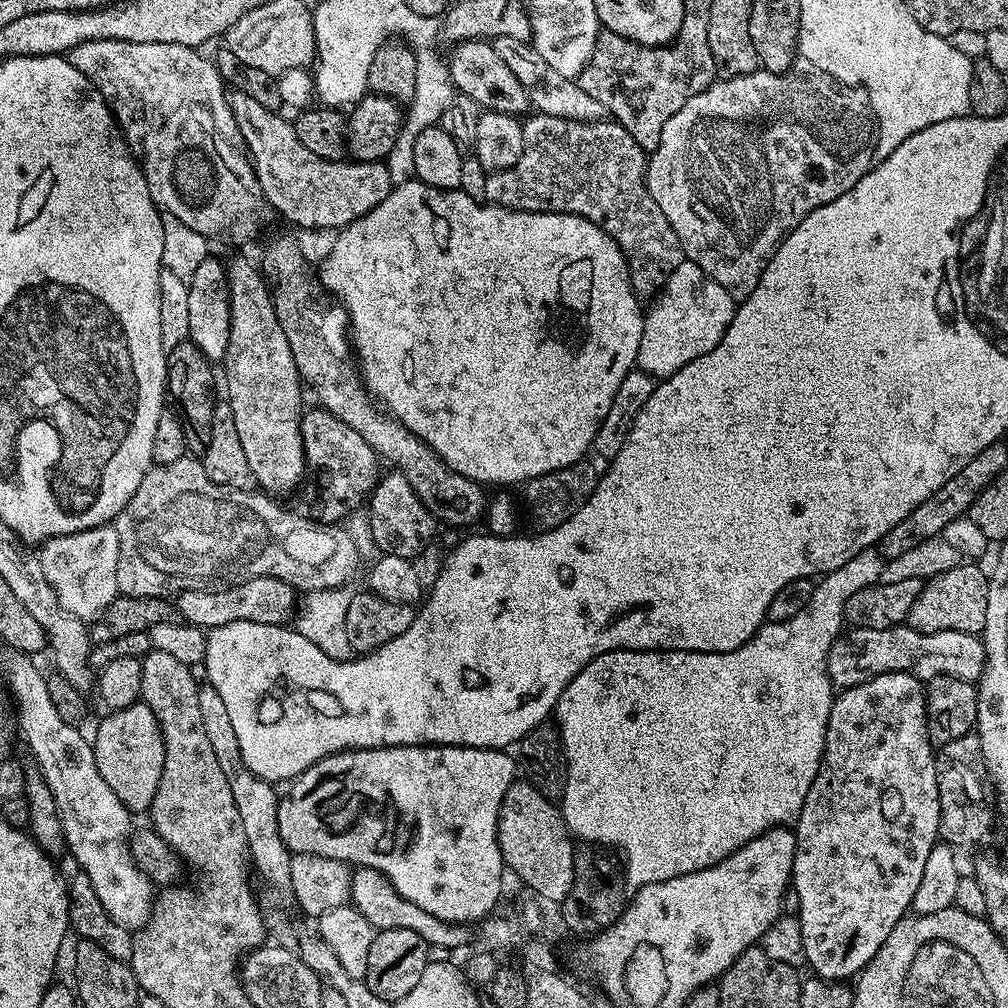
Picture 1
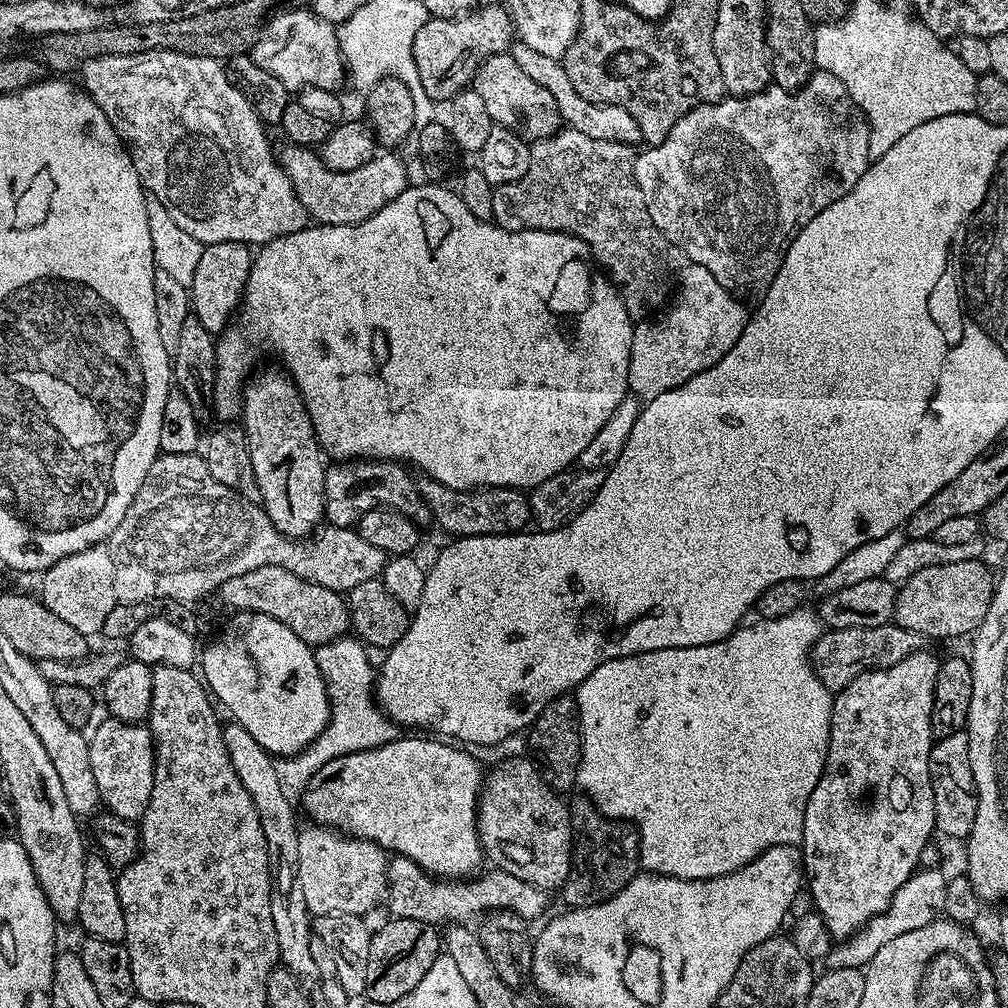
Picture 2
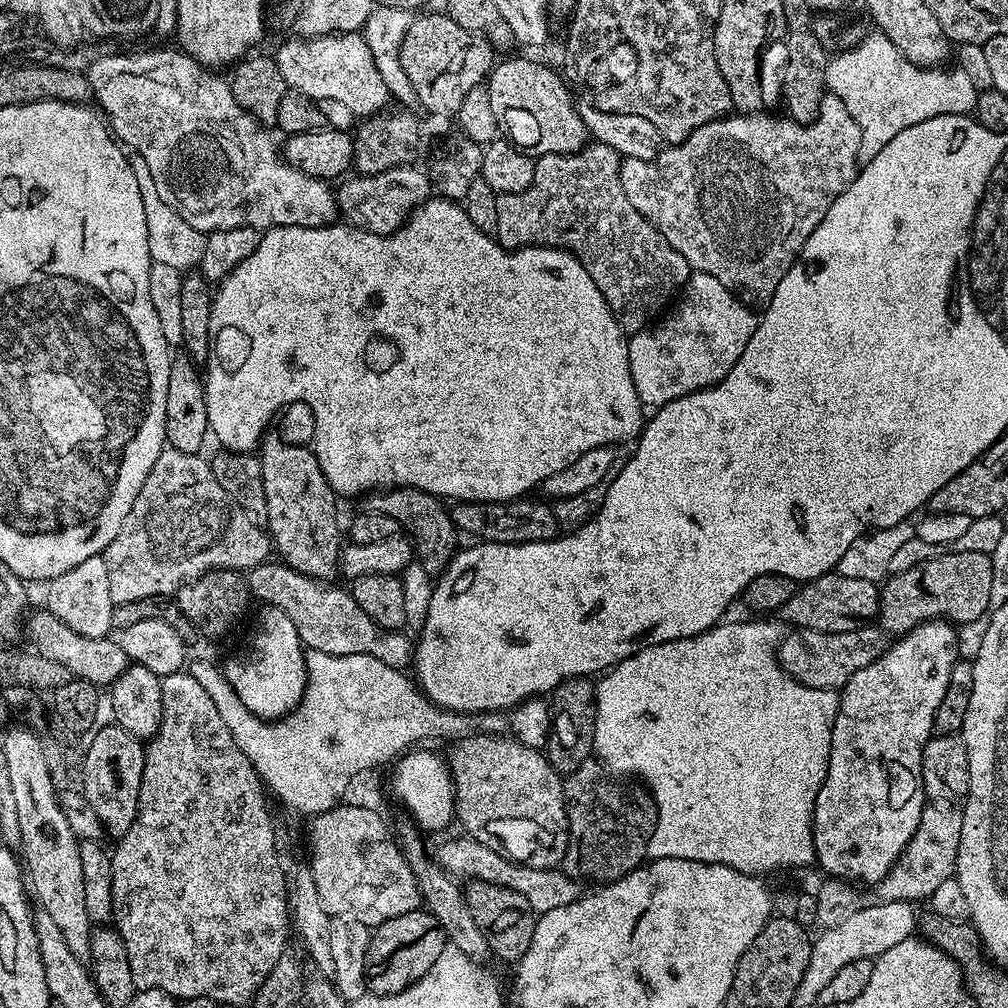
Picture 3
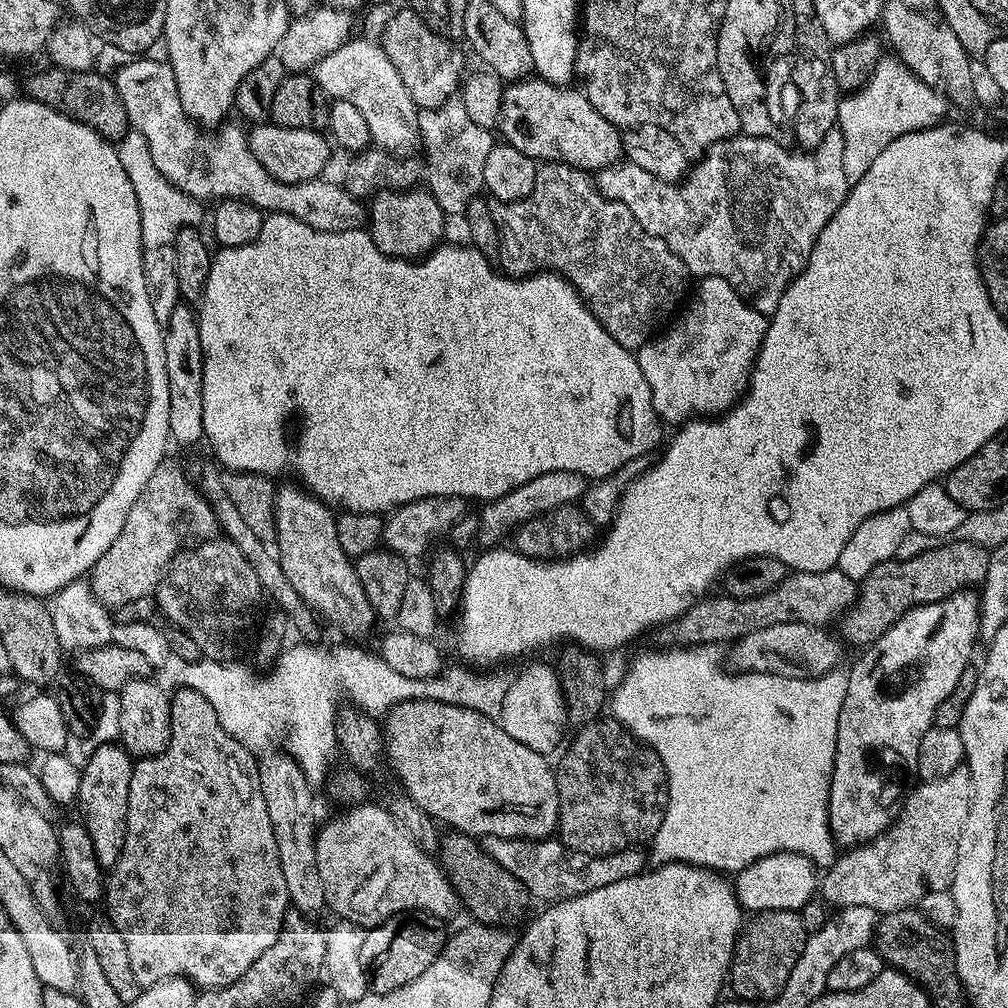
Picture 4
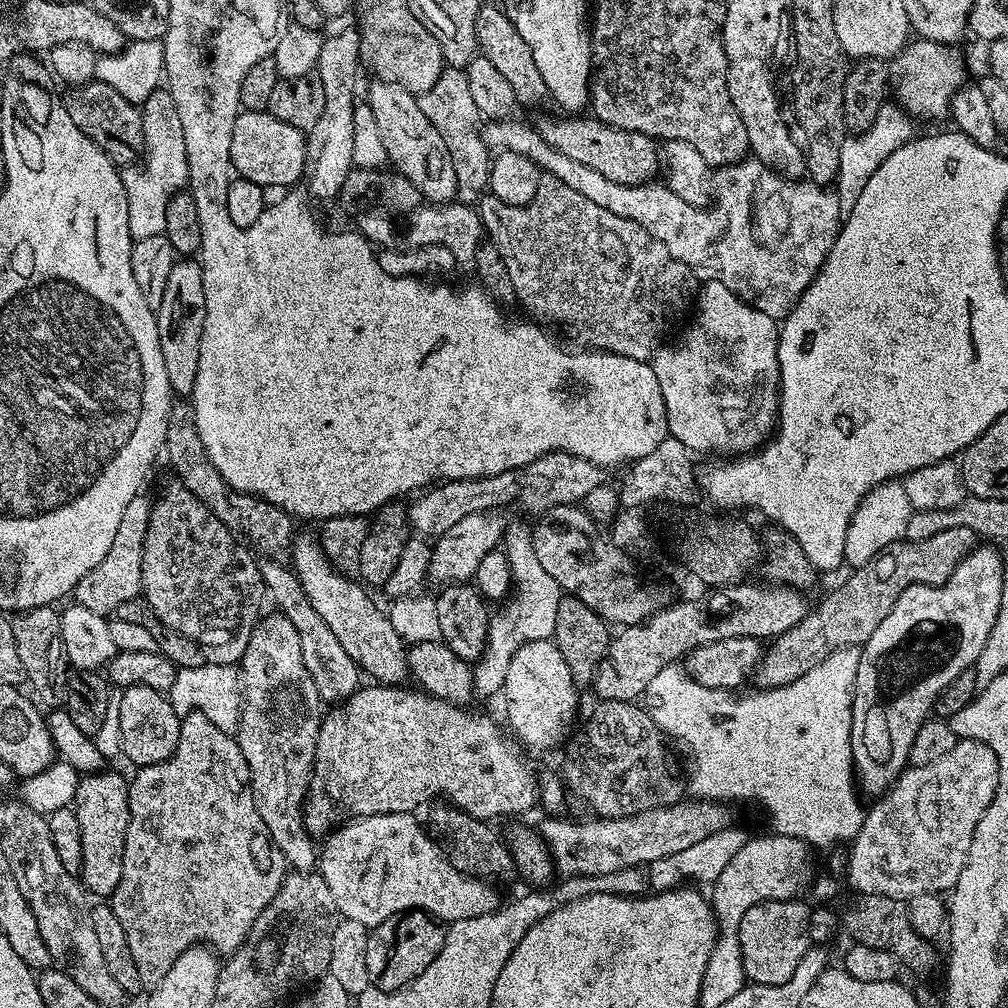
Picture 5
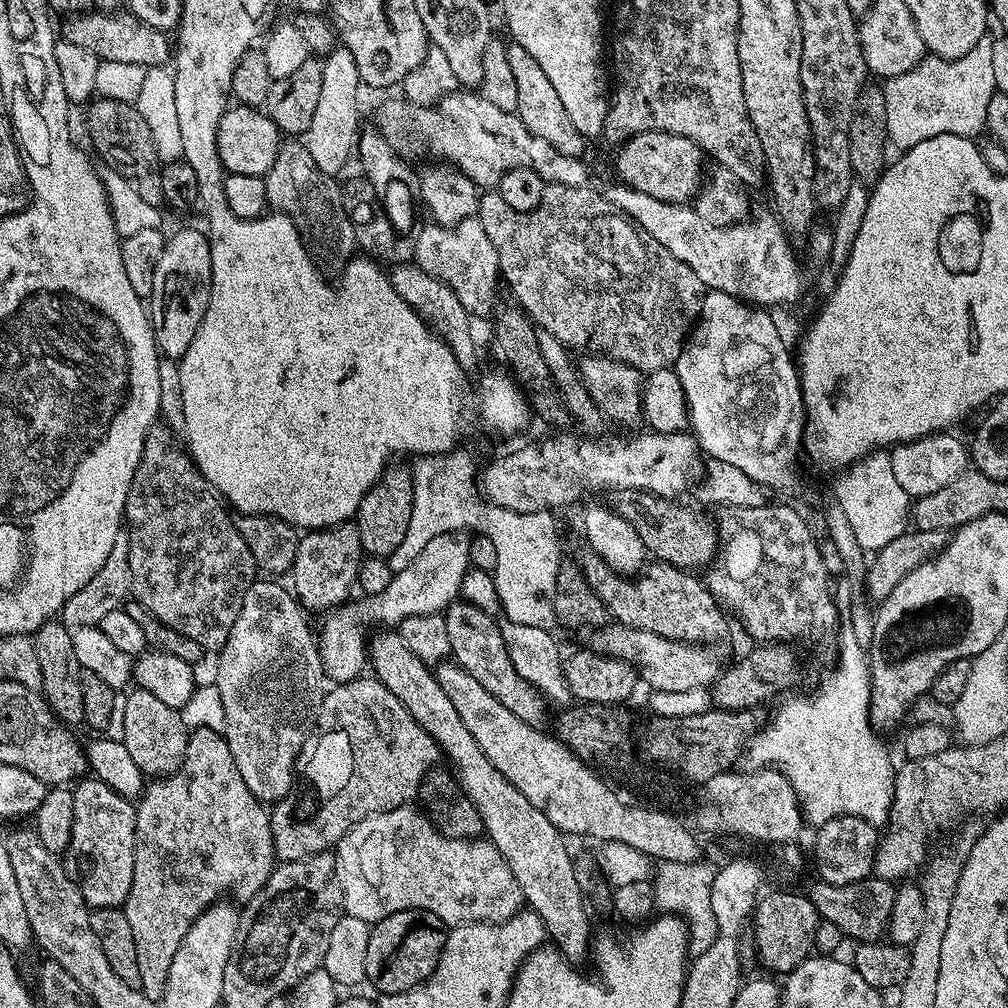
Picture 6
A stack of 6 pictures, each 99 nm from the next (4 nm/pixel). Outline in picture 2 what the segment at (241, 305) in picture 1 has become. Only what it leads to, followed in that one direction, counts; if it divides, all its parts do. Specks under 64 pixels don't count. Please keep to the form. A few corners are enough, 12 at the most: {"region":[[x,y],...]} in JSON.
{"region":[[283,371],[253,375],[242,427],[264,513],[293,540],[324,520],[324,460]]}

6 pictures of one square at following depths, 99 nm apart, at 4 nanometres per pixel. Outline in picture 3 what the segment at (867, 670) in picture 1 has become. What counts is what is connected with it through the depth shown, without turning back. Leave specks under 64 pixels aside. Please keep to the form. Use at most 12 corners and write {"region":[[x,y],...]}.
{"region":[[879,626],[801,628],[778,645],[799,684],[843,689],[890,643]]}

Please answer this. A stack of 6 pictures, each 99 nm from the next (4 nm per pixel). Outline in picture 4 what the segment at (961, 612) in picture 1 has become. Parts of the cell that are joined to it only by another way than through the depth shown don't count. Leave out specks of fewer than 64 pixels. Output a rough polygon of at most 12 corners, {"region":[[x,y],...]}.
{"region":[[952,538],[887,560],[839,621],[873,644],[910,609],[983,585],[989,549]]}

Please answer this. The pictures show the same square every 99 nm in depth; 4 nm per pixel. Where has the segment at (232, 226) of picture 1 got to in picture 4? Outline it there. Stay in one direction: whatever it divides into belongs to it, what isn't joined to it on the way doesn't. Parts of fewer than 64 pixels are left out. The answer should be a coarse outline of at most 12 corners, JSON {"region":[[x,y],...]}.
{"region":[[168,63],[114,72],[162,175],[201,202],[246,200],[319,232],[365,227],[329,178],[278,182],[248,132],[182,110]]}

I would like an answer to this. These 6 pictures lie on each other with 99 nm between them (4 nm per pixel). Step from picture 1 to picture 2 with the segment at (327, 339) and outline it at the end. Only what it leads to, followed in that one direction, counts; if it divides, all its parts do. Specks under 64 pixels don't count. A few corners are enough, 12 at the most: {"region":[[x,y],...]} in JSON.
{"region":[[421,475],[435,527],[449,537],[529,527],[519,488],[454,490]]}

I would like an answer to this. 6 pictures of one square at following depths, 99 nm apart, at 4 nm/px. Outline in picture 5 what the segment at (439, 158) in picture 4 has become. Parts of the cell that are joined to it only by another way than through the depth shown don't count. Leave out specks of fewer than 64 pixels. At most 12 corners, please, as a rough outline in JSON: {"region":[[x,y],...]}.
{"region":[[465,69],[419,93],[454,162],[456,200],[475,205],[492,160]]}

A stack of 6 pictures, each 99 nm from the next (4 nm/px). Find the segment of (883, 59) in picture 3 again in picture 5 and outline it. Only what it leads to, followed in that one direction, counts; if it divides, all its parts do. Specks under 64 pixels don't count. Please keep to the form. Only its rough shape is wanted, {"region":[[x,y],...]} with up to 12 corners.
{"region":[[886,102],[845,135],[834,191],[854,210],[874,170],[913,139],[913,117]]}

